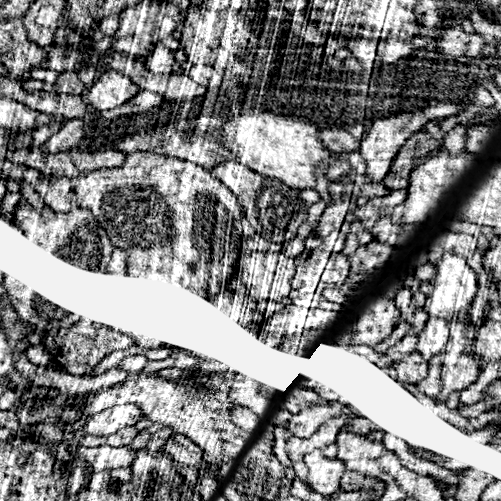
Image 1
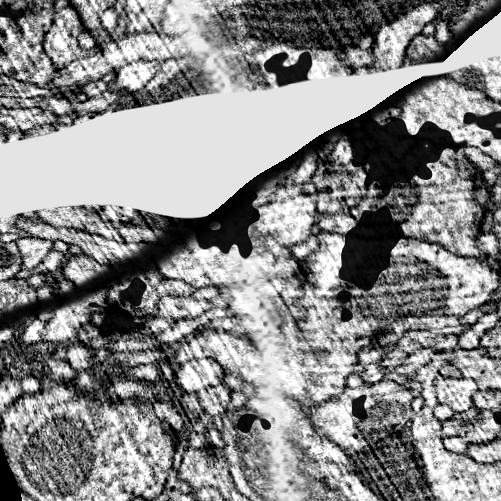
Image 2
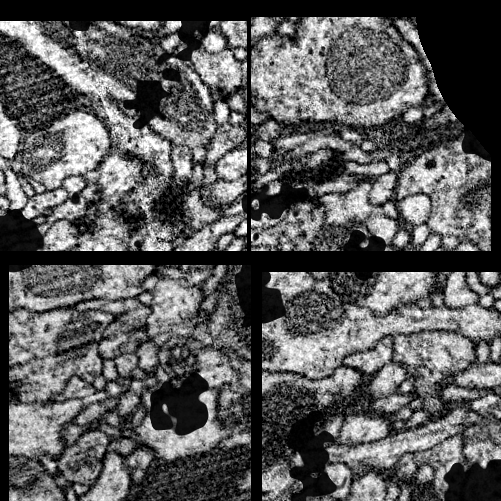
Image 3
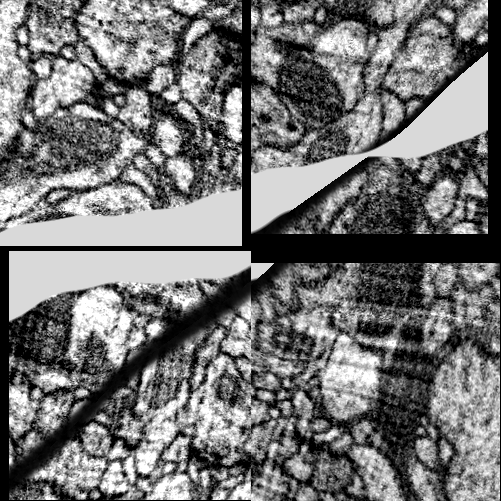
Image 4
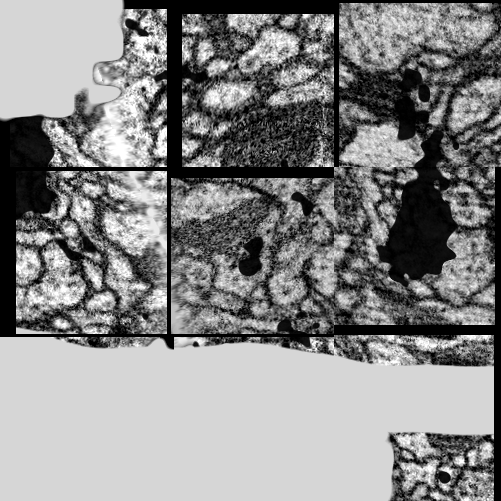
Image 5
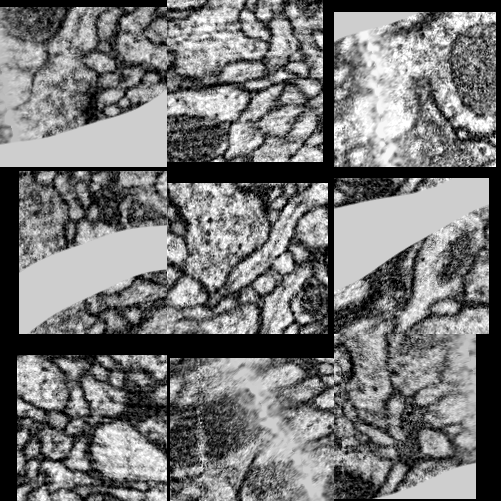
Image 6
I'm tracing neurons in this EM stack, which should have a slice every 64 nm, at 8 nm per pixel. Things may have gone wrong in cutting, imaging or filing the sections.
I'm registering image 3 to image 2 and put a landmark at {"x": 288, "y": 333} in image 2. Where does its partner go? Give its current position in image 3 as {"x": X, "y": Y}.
{"x": 149, "y": 210}

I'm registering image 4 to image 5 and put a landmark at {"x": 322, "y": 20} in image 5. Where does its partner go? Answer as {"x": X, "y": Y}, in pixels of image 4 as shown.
{"x": 495, "y": 326}

